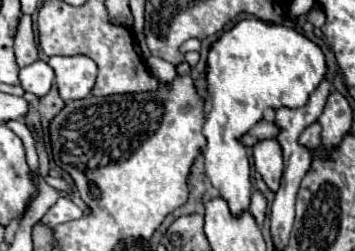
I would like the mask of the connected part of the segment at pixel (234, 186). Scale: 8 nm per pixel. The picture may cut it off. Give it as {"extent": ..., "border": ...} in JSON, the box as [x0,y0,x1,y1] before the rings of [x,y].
{"extent":[204,19,326,217],"border":[[[244,19],[234,29],[224,33],[210,49],[208,53],[208,91],[210,91],[210,107],[206,113],[204,123],[204,137],[206,137],[206,149],[204,149],[204,163],[206,163],[206,175],[210,183],[218,189],[220,197],[228,203],[230,213],[234,217],[246,213],[250,209],[250,197],[252,197],[252,183],[250,183],[250,163],[246,155],[246,147],[240,145],[240,137],[248,133],[262,117],[268,107],[302,107],[310,93],[318,87],[318,83],[326,75],[326,61],[324,53],[318,45],[314,45],[310,39],[300,35],[294,29],[288,29],[284,25],[266,25],[258,19]]]}

